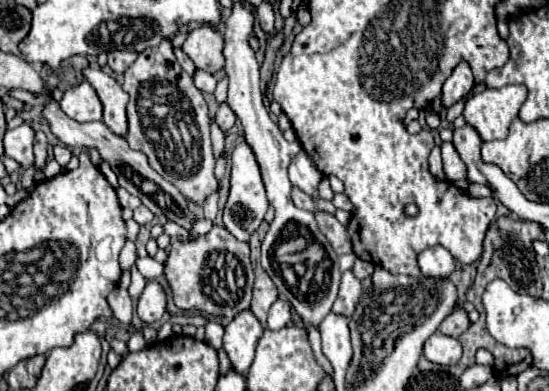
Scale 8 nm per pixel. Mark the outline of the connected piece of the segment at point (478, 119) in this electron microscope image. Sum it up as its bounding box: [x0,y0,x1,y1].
[463,86,527,142]

